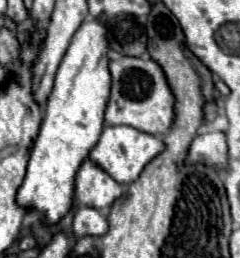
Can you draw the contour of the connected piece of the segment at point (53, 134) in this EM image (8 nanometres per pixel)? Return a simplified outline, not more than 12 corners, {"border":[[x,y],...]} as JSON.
{"border":[[82,23],[58,67],[16,203],[52,227],[98,143],[108,41]]}

